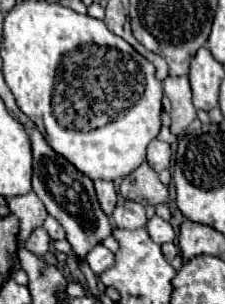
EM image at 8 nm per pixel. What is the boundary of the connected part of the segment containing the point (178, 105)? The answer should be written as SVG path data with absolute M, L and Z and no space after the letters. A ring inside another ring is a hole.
M188 75L180 77L166 77L164 79L164 91L168 99L172 101L172 133L180 135L186 131L186 127L196 119L196 109L192 105L192 91L188 83Z

